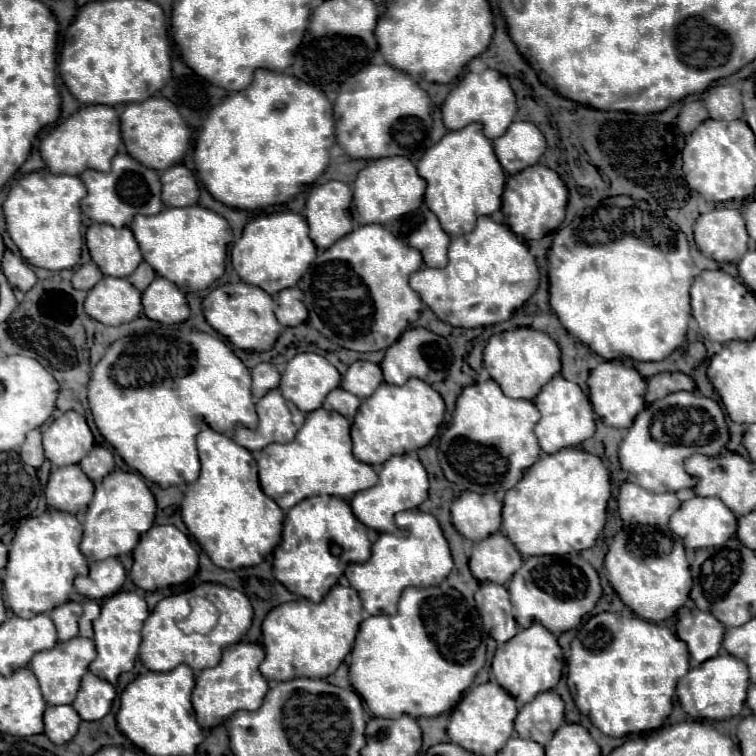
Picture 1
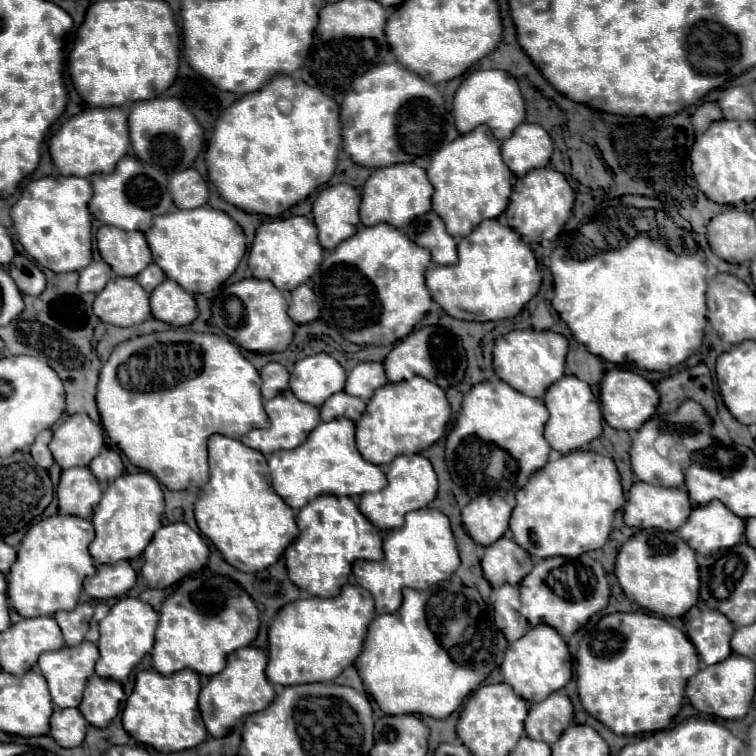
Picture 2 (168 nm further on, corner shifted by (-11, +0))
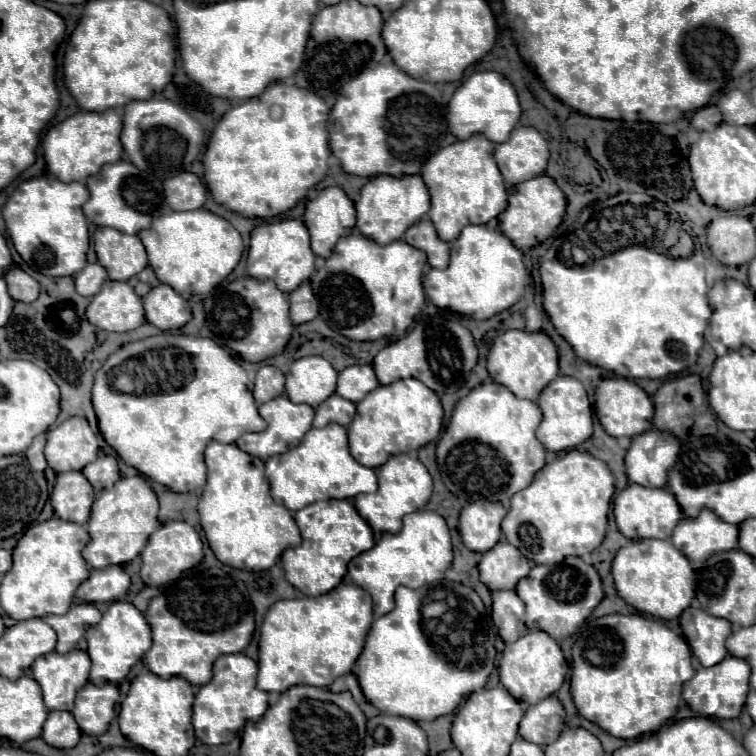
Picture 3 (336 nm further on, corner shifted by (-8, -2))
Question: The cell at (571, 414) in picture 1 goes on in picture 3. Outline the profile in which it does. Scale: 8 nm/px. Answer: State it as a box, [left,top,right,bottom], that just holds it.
[537,376,593,452]

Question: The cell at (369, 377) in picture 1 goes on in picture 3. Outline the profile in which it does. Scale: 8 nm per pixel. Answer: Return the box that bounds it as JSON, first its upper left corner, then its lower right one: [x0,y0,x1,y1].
[337,364,379,402]

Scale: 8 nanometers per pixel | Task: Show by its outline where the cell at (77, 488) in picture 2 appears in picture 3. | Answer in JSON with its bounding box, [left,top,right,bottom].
[51,472,95,524]

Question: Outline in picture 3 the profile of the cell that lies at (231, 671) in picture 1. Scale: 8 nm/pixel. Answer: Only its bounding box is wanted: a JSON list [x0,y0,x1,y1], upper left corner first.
[193,654,269,744]

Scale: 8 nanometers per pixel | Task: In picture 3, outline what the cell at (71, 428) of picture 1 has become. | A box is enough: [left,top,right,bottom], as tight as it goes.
[45,416,99,474]

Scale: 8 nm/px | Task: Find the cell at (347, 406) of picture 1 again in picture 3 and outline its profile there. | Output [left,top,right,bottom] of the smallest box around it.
[313,394,357,428]

